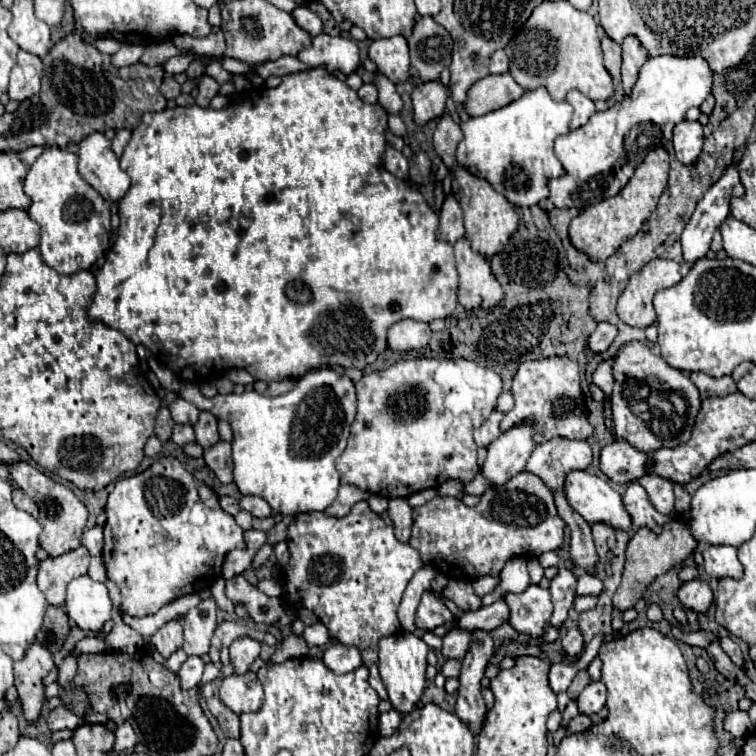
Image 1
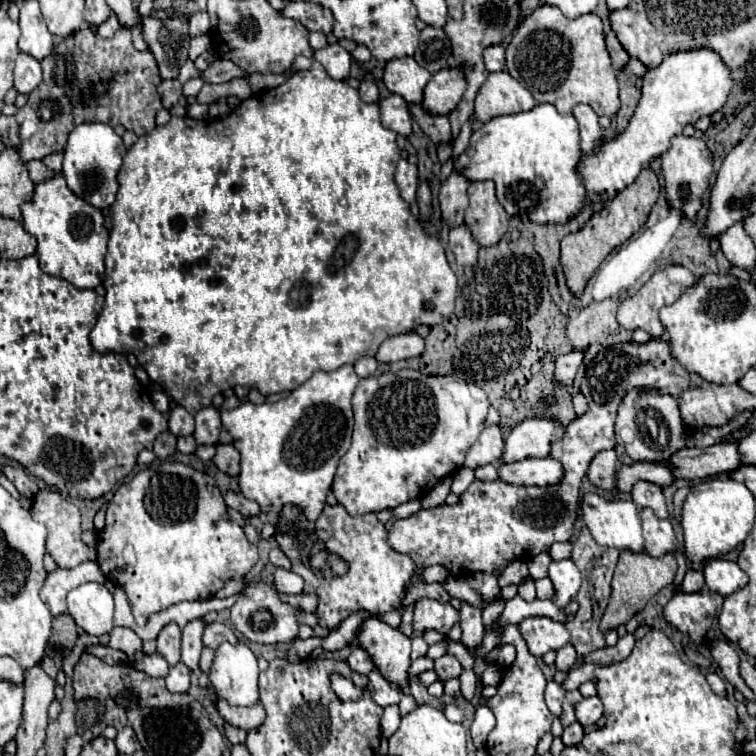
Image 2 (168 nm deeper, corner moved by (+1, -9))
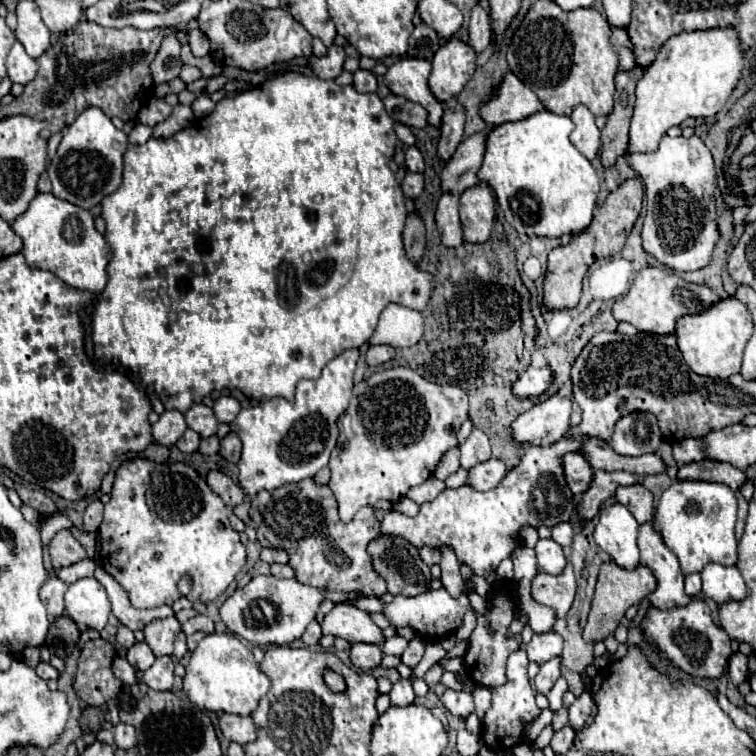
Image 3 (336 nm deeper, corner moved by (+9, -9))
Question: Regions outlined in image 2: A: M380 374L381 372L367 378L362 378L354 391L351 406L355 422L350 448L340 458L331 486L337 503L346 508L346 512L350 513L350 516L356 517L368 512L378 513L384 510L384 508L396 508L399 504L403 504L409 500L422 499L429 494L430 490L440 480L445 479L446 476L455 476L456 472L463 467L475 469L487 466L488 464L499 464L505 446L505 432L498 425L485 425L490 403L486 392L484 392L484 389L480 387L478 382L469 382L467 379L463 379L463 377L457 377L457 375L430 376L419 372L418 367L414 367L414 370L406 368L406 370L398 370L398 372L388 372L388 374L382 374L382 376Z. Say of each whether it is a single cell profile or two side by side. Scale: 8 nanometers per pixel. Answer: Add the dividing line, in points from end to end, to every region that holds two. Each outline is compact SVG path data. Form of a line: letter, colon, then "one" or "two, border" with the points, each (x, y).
A: two, border (485, 425), (467, 450), (463, 466)

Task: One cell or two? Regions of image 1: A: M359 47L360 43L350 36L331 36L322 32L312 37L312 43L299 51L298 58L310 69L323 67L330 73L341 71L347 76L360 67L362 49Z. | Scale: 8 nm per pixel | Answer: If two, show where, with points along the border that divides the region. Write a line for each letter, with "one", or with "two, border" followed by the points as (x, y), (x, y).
A: one

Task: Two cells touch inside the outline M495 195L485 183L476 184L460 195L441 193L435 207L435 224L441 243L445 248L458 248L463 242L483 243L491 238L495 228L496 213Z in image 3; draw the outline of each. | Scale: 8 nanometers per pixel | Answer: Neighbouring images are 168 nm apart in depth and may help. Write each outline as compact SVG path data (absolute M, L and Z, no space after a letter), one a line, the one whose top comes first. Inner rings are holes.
M485 183L476 184L459 197L459 219L463 240L471 243L487 242L495 228L495 195Z
M441 193L435 207L435 224L445 248L455 249L465 242L459 219L459 197Z

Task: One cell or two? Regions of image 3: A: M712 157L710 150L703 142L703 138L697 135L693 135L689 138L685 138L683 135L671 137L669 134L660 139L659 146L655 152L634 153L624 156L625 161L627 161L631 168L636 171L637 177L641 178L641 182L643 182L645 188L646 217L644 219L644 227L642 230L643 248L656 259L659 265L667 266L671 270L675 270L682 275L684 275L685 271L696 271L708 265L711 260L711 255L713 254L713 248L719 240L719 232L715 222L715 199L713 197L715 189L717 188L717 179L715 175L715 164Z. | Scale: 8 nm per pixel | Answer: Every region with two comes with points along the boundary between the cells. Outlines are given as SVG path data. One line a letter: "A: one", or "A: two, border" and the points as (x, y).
A: one

